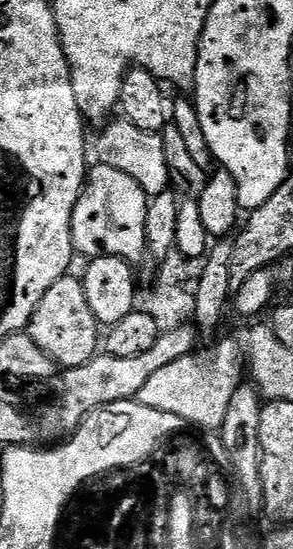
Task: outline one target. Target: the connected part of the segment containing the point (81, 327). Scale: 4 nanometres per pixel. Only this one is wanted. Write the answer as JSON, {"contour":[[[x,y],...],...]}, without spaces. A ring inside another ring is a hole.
{"contour":[[[74,275],[57,279],[57,283],[53,283],[53,287],[45,291],[25,331],[33,339],[33,343],[37,343],[41,351],[48,353],[56,366],[63,365],[64,370],[76,369],[89,363],[101,349],[100,323],[89,307],[82,280]]]}

